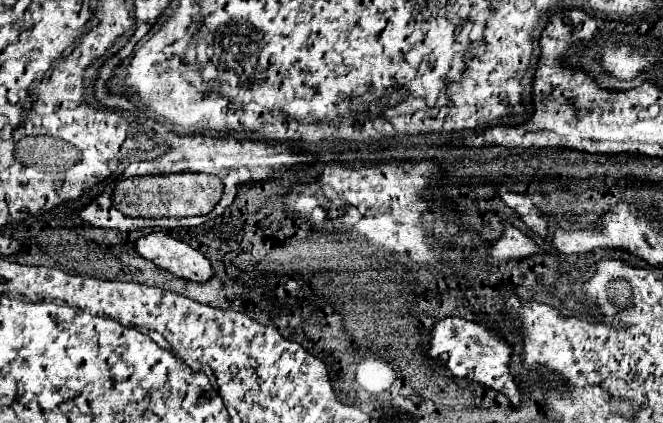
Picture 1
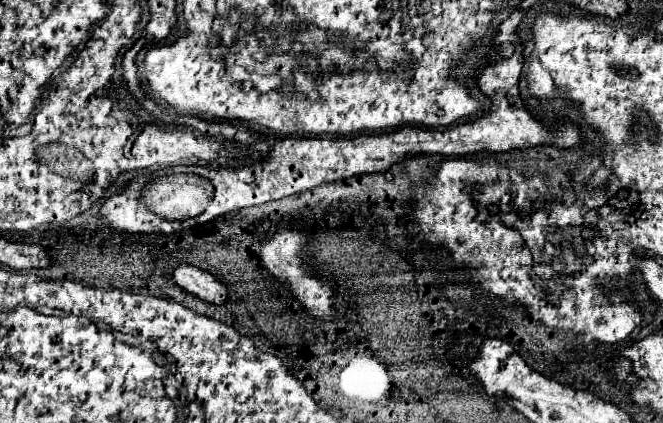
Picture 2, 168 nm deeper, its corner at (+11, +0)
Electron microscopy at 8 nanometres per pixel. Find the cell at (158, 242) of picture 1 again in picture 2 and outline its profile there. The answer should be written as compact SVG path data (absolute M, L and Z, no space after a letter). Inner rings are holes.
M179 266L173 272L173 278L177 286L195 294L203 302L209 302L215 306L221 306L227 302L227 288L205 270L199 270L195 266Z

